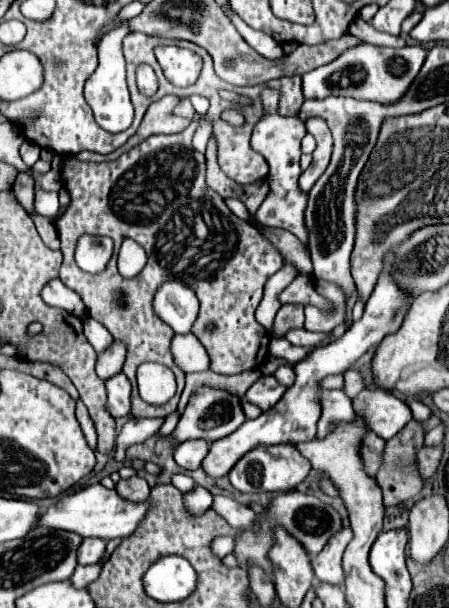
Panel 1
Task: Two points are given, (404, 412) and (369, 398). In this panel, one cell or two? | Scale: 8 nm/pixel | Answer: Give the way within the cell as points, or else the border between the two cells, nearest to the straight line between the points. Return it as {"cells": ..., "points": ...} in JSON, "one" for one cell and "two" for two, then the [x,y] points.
{"cells":"one","points":[[387,401]]}

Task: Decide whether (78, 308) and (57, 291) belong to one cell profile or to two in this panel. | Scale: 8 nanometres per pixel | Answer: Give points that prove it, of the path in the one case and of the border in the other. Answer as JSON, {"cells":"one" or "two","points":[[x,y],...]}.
{"cells":"one","points":[[78,306]]}

